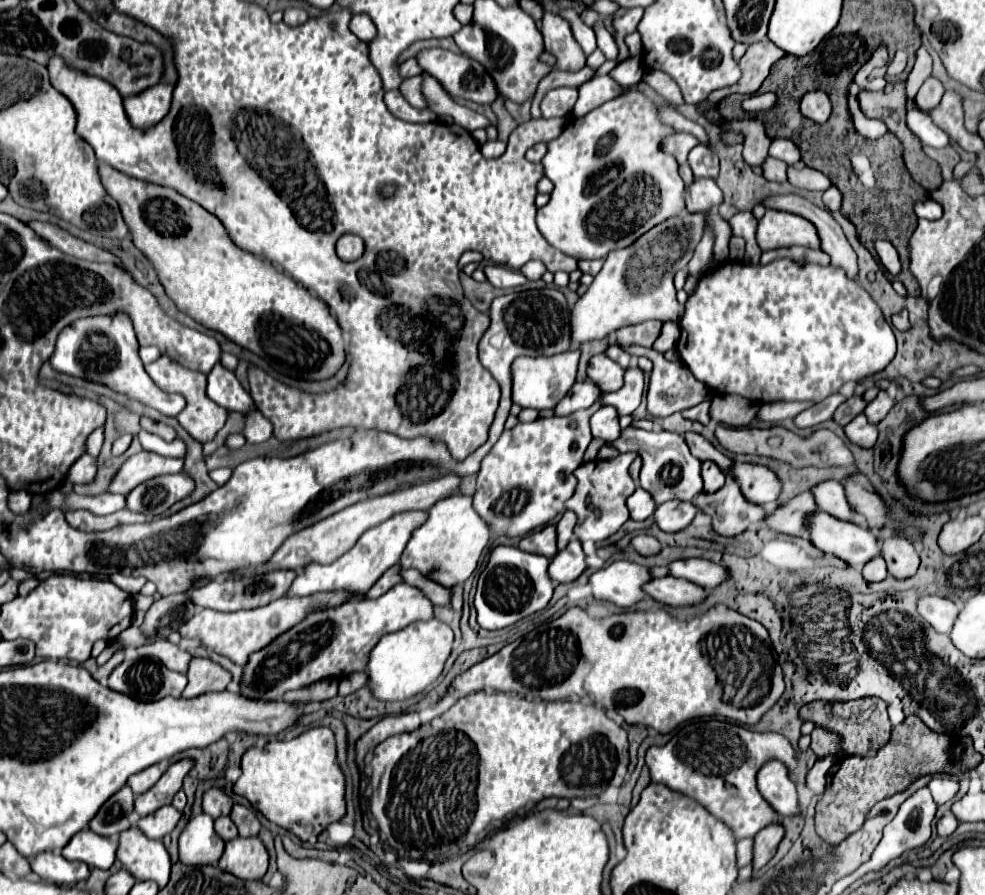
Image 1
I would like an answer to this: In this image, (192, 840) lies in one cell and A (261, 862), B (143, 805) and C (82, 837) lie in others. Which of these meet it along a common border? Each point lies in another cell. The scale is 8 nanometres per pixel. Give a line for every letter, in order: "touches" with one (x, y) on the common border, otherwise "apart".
A: touches (221, 854)
B: apart
C: apart

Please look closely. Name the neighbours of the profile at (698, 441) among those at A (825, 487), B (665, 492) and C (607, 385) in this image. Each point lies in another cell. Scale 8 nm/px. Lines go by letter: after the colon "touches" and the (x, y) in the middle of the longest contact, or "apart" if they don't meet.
A: apart
B: touches (689, 449)
C: apart

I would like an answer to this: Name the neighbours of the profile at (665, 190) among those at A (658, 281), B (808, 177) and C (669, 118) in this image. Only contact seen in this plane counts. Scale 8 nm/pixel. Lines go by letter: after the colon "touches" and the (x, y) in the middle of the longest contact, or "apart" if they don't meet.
A: touches (643, 234)
B: apart
C: touches (662, 121)

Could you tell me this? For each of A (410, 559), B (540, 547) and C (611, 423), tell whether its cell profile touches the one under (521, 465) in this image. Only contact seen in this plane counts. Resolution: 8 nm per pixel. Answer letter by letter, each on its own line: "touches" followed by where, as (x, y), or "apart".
A: touches (478, 513)
B: touches (536, 529)
C: touches (589, 425)

